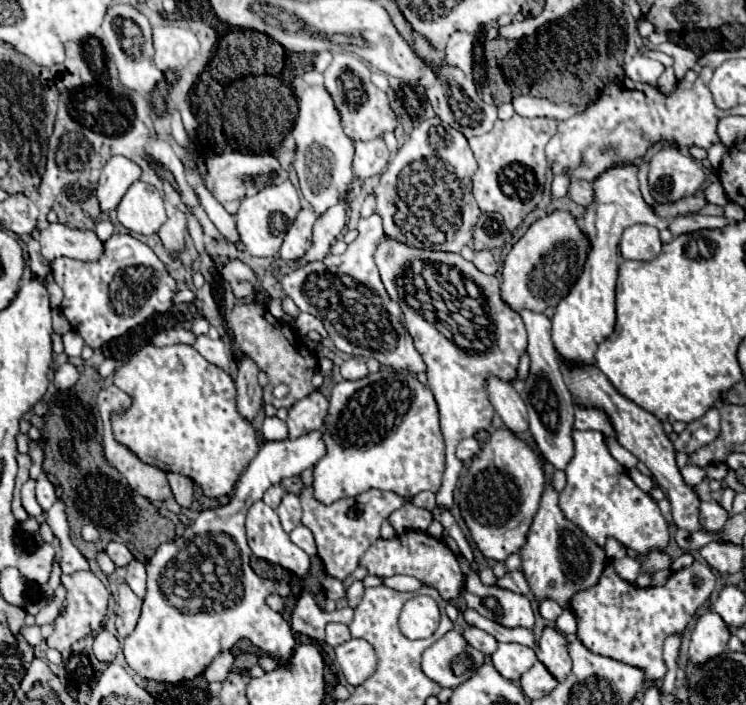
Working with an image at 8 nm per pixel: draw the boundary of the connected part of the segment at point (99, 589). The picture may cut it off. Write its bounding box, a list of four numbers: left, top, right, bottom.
[47,571,109,657]

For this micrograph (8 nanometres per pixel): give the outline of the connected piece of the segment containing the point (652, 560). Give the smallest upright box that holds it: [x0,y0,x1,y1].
[641,551,673,573]

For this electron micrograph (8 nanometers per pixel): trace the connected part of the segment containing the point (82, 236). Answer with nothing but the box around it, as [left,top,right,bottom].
[39,223,103,261]

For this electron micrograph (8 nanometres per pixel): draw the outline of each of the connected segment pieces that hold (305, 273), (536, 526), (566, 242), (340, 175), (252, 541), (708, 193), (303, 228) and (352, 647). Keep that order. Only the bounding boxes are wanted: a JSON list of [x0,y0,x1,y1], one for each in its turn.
[[281,213,425,371],[521,459,607,609],[501,209,591,311],[291,87,353,215],[247,501,305,577],[705,181,729,205],[281,209,315,261],[335,639,377,687]]

